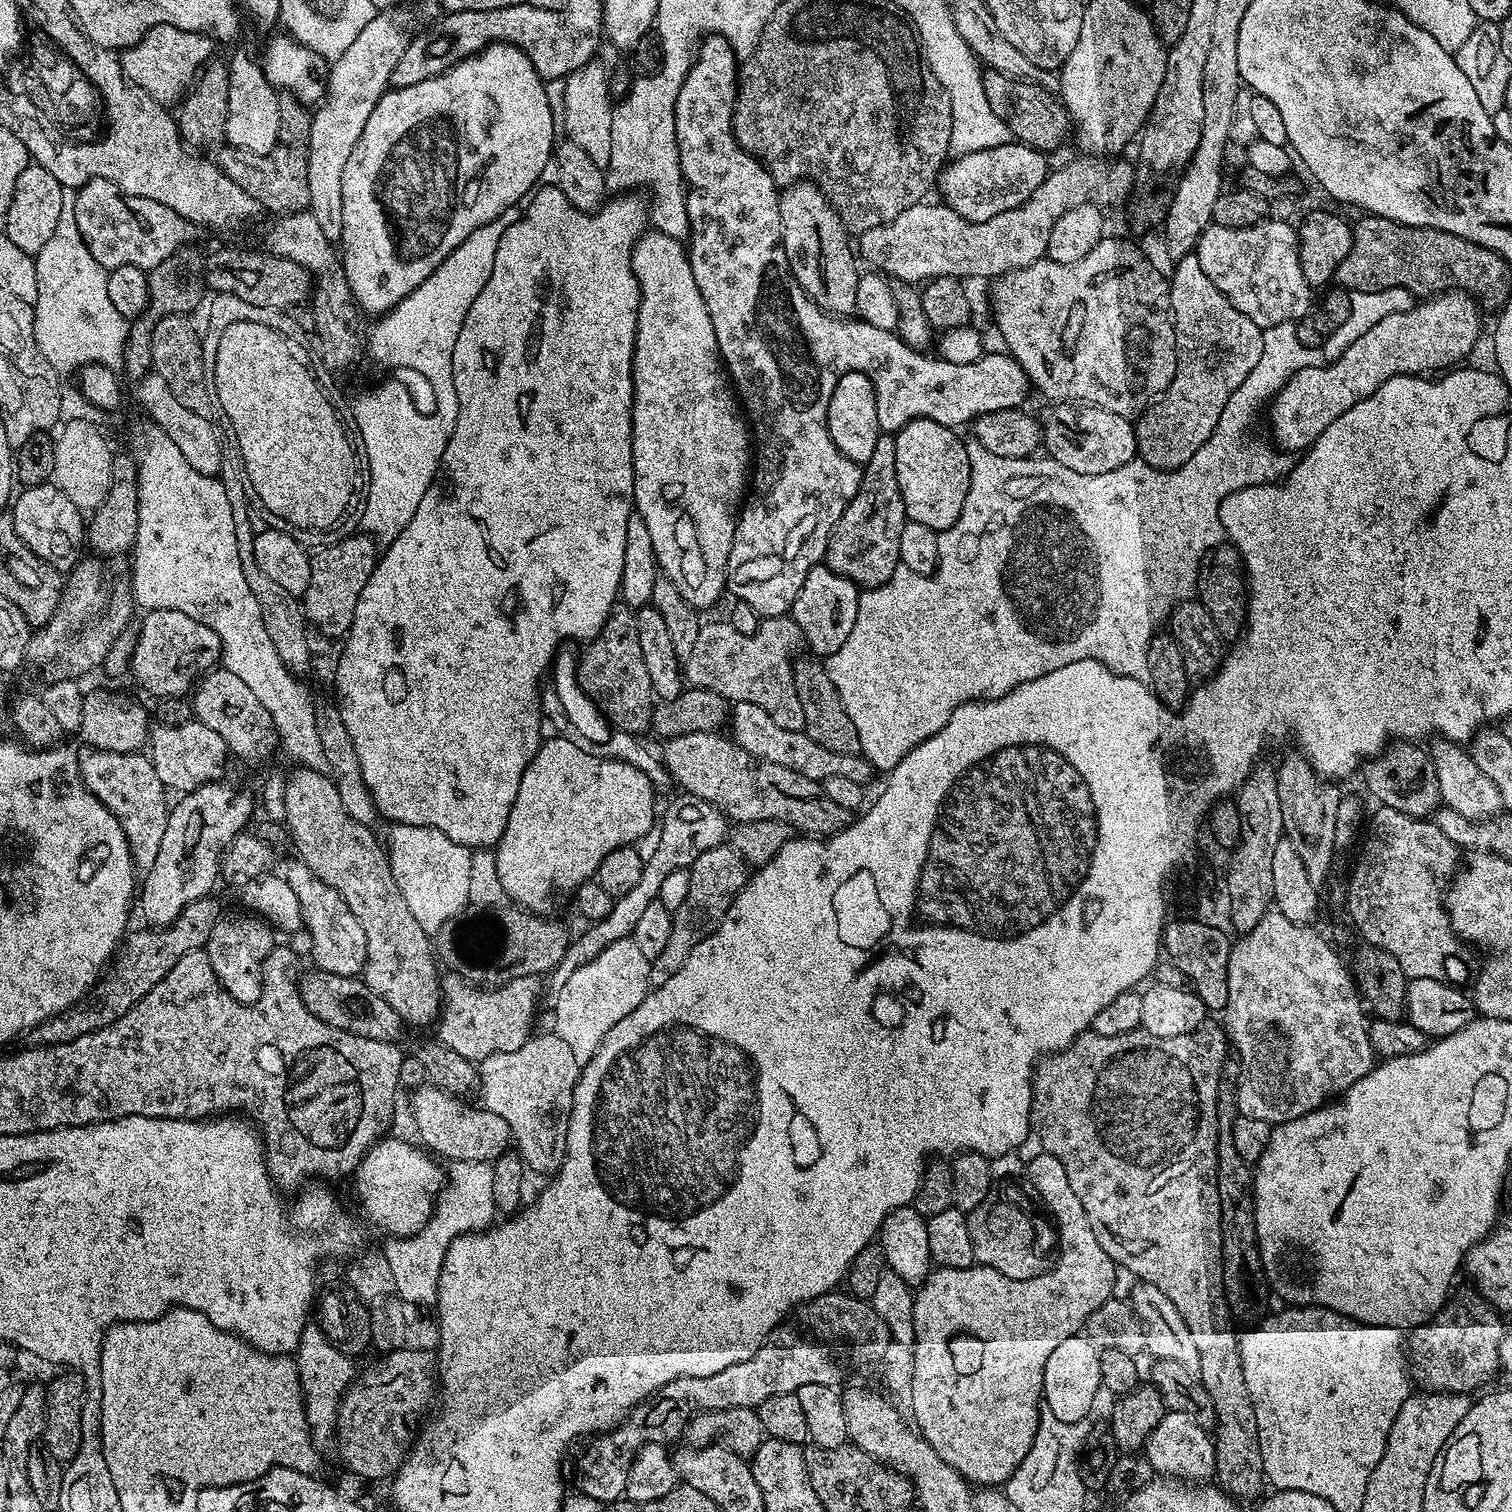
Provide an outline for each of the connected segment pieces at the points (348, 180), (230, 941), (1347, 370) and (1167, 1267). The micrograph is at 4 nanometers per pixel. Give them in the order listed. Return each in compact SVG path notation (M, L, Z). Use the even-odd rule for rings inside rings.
M491 43L477 55L458 61L440 76L432 77L414 86L393 87L385 92L378 106L374 106L373 113L367 119L365 129L362 130L353 153L347 159L342 175L342 234L339 239L339 243L344 244L342 267L345 270L346 282L349 283L352 298L365 313L391 312L398 302L402 302L402 298L406 298L406 294L422 286L422 282L426 282L426 278L430 278L430 274L434 274L438 265L455 248L462 246L462 242L466 242L466 238L474 234L474 230L478 230L486 222L494 222L498 217L511 213L511 208L520 199L523 201L541 183L540 175L547 168L549 171L550 161L554 156L554 145L558 140L548 105L550 93L544 88L547 88L545 81L541 80L530 58L521 48L507 43Z
M250 914L244 915L248 916L223 915L214 924L204 950L210 958L215 976L219 978L224 990L240 1004L251 1006L260 999L264 965L271 957L276 941L274 941L273 929L263 919Z
M1451 291L1441 293L1436 297L1416 302L1410 311L1398 313L1393 317L1384 316L1370 330L1366 330L1357 341L1354 341L1336 360L1325 363L1321 368L1304 368L1296 372L1285 383L1271 401L1272 407L1272 436L1277 440L1281 449L1289 453L1299 453L1307 450L1350 406L1362 402L1378 386L1395 376L1418 376L1421 374L1434 374L1454 365L1457 365L1464 356L1468 355L1475 346L1480 336L1480 315L1482 315L1479 303L1468 293ZM1396 322L1397 328L1388 328Z
M1095 1034L1077 1036L1070 1047L1061 1052L1051 1053L1037 1063L1032 1077L1032 1123L1030 1125L1034 1136L1040 1139L1039 1147L1049 1152L1062 1162L1062 1170L1066 1170L1066 1178L1070 1178L1070 1190L1078 1194L1078 1202L1082 1202L1082 1210L1086 1210L1086 1218L1106 1254L1122 1268L1128 1268L1145 1284L1158 1286L1170 1302L1182 1314L1182 1322L1186 1322L1186 1330L1190 1330L1190 1338L1196 1347L1200 1359L1198 1375L1204 1384L1206 1394L1210 1394L1210 1402L1214 1402L1216 1426L1214 1443L1216 1445L1216 1471L1214 1480L1228 1495L1241 1502L1256 1502L1261 1499L1266 1488L1266 1477L1262 1466L1262 1450L1258 1442L1258 1426L1254 1418L1254 1402L1250 1398L1250 1390L1246 1390L1246 1378L1242 1370L1240 1357L1240 1342L1238 1332L1232 1329L1234 1319L1228 1312L1227 1300L1223 1290L1223 1256L1222 1230L1220 1229L1220 1206L1216 1171L1218 1170L1218 1154L1216 1144L1219 1138L1219 1122L1216 1118L1217 1092L1222 1073L1220 1067L1224 1064L1224 1055L1229 1055L1230 1044L1223 1035L1200 1036L1153 1036L1151 1034L1129 1034L1116 1037L1102 1037Z

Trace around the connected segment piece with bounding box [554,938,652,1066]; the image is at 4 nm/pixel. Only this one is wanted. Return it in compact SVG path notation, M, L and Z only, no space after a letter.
M630 938L614 942L614 946L606 946L598 958L578 966L570 980L563 986L560 993L554 997L556 1004L556 1035L570 1046L574 1058L582 1066L594 1058L602 1038L644 1001L650 991L648 979L652 969L646 954L638 947L638 942Z

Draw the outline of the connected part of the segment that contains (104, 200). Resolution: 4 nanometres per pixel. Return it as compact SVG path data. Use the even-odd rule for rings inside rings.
M102 178L86 182L75 193L74 222L94 258L106 269L138 266L146 273L185 247L194 231L170 206L141 196L126 196Z

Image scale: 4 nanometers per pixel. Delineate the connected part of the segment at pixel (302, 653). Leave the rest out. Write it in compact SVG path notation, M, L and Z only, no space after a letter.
M250 512L232 513L234 514L234 534L238 538L238 558L242 562L246 582L250 585L250 594L254 594L254 598L258 598L260 603L266 634L270 634L270 642L274 642L274 650L278 650L278 658L282 658L289 672L293 672L297 678L303 677L305 675L303 672L311 670L314 655L308 645L310 628L306 623L301 601L294 594L290 594L285 587L278 586L265 571L259 569L254 556L254 540L257 533L254 529L252 530L253 517Z

